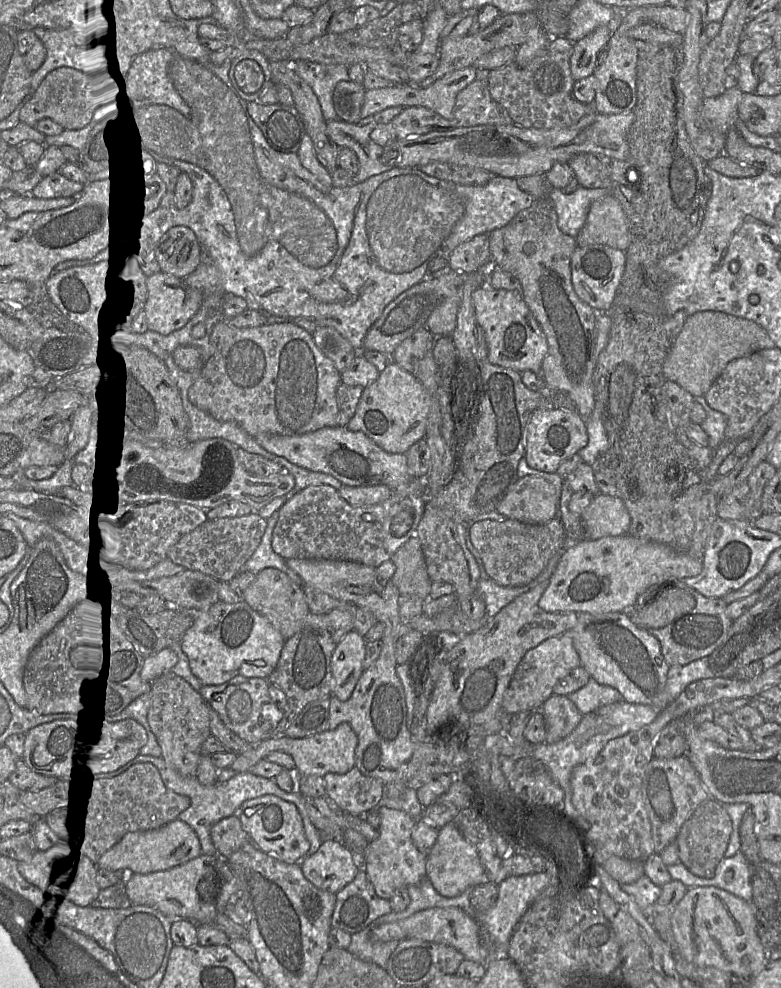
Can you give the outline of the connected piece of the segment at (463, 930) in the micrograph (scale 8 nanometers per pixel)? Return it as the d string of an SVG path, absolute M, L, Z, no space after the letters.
M434 907L416 912L406 919L377 926L372 933L374 940L382 942L415 938L448 945L462 953L464 959L483 964L488 956L488 951L480 944L479 927L478 922L460 908Z

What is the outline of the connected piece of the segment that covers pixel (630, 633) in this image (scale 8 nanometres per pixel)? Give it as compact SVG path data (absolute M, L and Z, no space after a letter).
M579 613L577 624L571 630L571 633L574 648L580 658L580 666L599 684L611 686L618 690L625 702L649 705L661 712L674 700L666 690L670 666L662 654L659 640L650 634L648 629L637 626L628 613Z

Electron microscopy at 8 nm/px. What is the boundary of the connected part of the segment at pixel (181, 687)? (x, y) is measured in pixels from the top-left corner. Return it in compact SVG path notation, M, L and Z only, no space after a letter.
M172 671L162 674L152 682L147 719L166 764L181 775L196 776L201 745L210 735L209 706L199 691Z

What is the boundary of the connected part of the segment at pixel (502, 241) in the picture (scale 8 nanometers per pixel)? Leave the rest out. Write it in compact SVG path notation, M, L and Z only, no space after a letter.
M547 199L534 200L530 207L518 212L505 226L488 233L491 265L514 275L521 283L522 296L545 334L548 350L541 366L545 386L568 394L577 412L587 419L595 406L593 372L596 365L596 311L576 294L571 279L571 256L576 239L558 227L557 213Z

